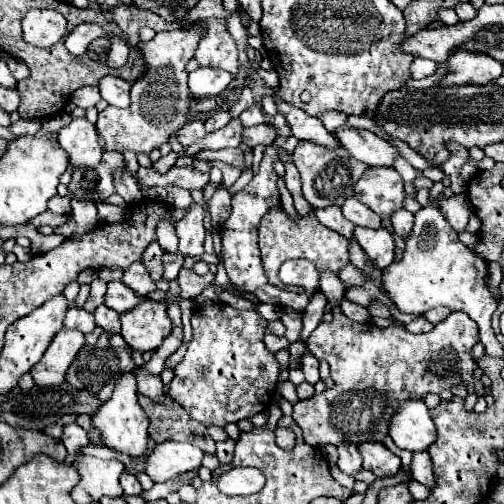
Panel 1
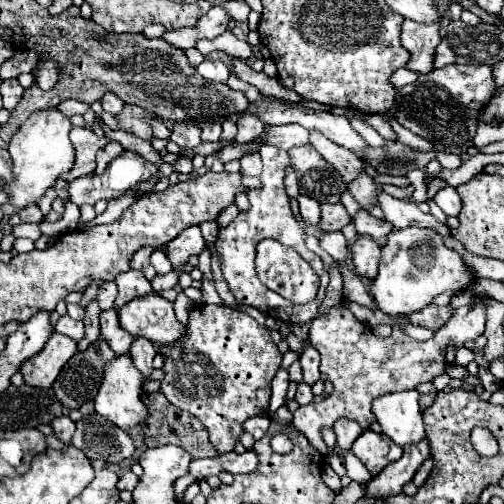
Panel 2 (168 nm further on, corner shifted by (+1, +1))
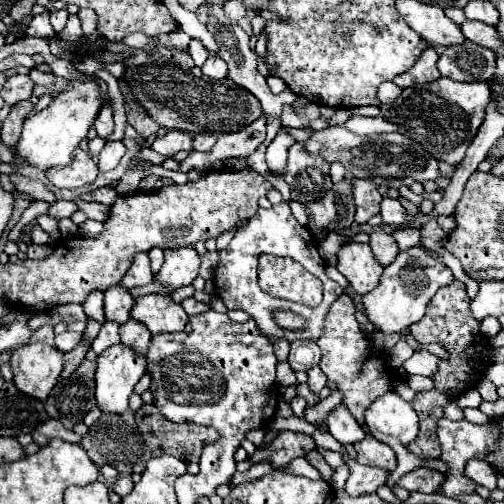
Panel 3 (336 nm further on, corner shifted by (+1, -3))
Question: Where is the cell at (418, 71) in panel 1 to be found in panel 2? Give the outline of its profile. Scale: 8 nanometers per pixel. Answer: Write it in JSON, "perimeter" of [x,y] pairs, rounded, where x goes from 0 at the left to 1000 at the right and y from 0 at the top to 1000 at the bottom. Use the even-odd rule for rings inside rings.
{"perimeter":[[[792,135],[788,143],[780,143],[776,159],[780,159],[784,175],[796,175],[796,171],[804,171],[804,167],[815,167],[827,151],[831,151],[827,143],[815,143],[815,139],[808,139],[808,135]]]}

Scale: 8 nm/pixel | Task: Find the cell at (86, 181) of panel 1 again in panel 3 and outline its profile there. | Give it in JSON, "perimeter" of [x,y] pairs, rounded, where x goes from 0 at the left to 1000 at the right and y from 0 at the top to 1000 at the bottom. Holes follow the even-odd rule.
{"perimeter":[[[208,282],[208,294],[200,298],[200,306],[192,313],[196,341],[224,337],[240,321],[240,313],[248,310],[248,302],[252,302],[252,294],[248,294],[244,282]]]}

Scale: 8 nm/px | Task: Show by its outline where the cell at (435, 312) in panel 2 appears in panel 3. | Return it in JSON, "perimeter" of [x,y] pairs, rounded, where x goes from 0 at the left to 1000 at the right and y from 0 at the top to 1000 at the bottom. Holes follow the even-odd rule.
{"perimeter":[[[899,556],[895,563],[875,567],[875,575],[867,575],[867,583],[859,587],[859,595],[847,607],[843,627],[831,639],[823,639],[819,647],[812,647],[812,655],[827,679],[867,679],[891,698],[891,714],[875,714],[867,722],[867,738],[855,746],[863,758],[863,770],[847,774],[847,778],[827,778],[823,790],[815,794],[815,806],[831,825],[831,861],[812,881],[812,893],[839,909],[875,905],[875,885],[871,885],[871,869],[867,869],[867,833],[875,833],[883,825],[879,810],[895,798],[895,790],[907,790],[919,778],[942,770],[946,758],[954,754],[958,738],[974,722],[974,710],[970,710],[974,687],[954,671],[954,659],[950,659],[954,639],[938,631],[938,623],[931,615],[931,599],[935,599],[935,591],[923,579],[923,563],[915,556]]]}

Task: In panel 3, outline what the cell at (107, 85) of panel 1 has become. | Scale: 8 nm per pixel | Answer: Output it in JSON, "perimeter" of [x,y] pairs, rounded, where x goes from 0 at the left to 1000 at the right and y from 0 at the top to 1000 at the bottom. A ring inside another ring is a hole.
{"perimeter":[[[208,206],[188,238],[188,258],[192,258],[192,270],[212,278],[212,270],[224,262],[224,218],[216,206]]]}

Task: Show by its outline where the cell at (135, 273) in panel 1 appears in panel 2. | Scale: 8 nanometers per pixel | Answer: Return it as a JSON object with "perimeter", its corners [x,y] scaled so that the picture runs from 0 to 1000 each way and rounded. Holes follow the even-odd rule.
{"perimeter":[[[256,536],[248,544],[236,544],[228,552],[236,583],[232,583],[232,611],[248,607],[264,591],[284,591],[292,583],[304,583],[300,560],[280,544],[280,536]]]}

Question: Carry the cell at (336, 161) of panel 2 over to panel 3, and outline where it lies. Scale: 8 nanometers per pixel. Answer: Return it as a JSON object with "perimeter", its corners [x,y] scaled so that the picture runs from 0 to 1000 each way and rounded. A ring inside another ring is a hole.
{"perimeter":[[[696,357],[700,361],[700,393],[704,393],[704,440],[708,444],[728,444],[728,437],[744,425],[752,425],[752,405],[760,397],[760,389],[748,377],[748,365],[736,357]]]}

